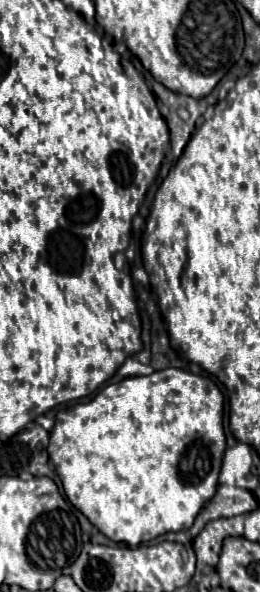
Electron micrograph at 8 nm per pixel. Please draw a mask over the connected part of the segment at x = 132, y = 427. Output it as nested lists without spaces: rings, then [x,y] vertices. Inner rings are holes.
[[[164,369],[164,371],[154,371],[148,377],[126,377],[120,383],[112,383],[112,385],[104,387],[88,403],[76,403],[68,409],[58,411],[56,425],[50,431],[48,453],[50,453],[50,459],[56,467],[56,473],[58,473],[60,481],[64,485],[64,493],[66,493],[68,501],[78,511],[82,511],[92,525],[96,525],[108,539],[112,539],[116,543],[140,545],[140,543],[152,541],[158,535],[164,535],[168,531],[190,529],[198,511],[216,493],[218,473],[220,473],[222,457],[224,457],[224,449],[226,449],[226,439],[224,439],[224,429],[222,429],[222,405],[224,405],[224,397],[222,397],[220,389],[216,387],[216,383],[212,379],[202,377],[202,375],[194,375],[194,373],[188,373],[188,371],[182,371],[182,369]]]

